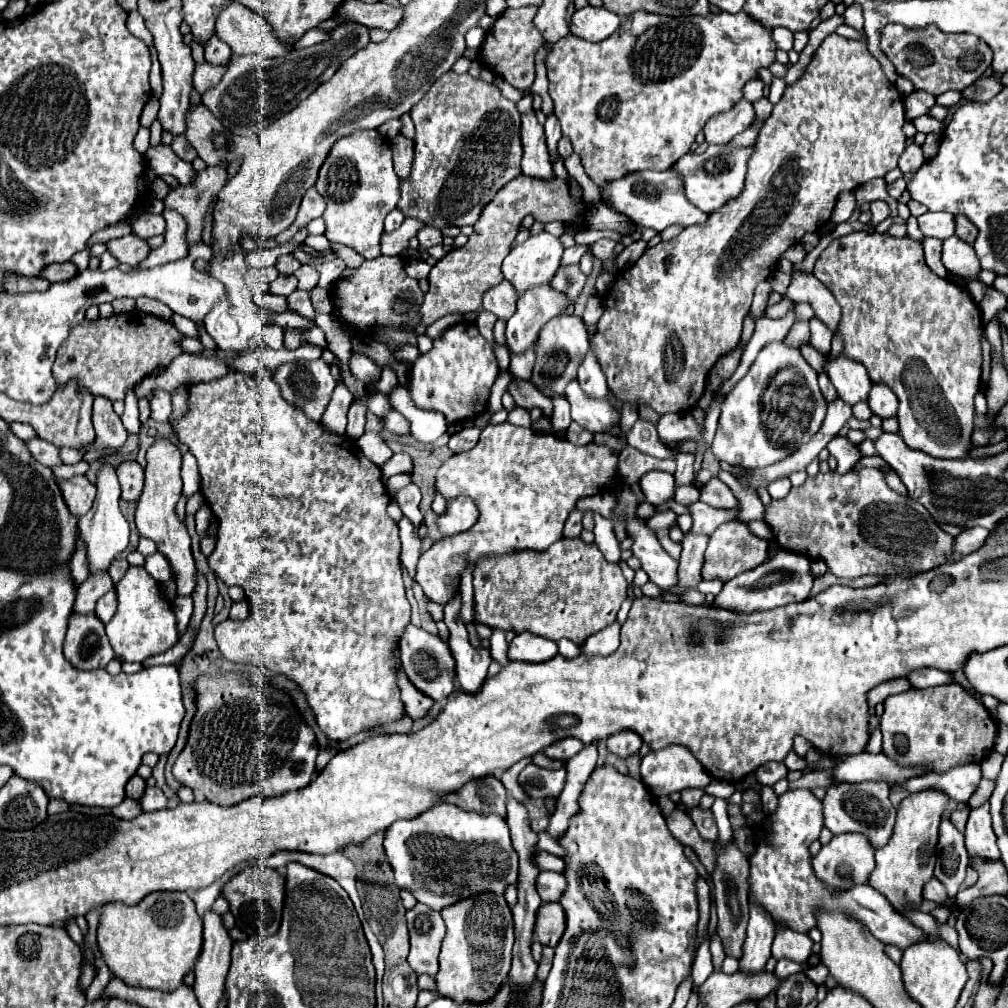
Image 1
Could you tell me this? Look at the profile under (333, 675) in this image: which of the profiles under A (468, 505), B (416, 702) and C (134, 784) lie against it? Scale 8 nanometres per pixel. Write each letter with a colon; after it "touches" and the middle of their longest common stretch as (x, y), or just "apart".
A: apart
B: touches (398, 688)
C: apart

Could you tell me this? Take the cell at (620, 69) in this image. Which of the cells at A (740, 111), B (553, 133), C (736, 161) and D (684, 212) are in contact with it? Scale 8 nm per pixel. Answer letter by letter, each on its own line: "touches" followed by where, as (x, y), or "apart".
A: touches (721, 113)
B: touches (559, 122)
C: touches (677, 159)
D: touches (633, 172)

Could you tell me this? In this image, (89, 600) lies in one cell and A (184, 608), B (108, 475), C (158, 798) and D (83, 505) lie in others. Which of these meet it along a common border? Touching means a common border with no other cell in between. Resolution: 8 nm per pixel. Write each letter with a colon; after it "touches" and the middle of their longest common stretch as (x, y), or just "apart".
A: apart
B: touches (98, 571)
C: apart
D: apart

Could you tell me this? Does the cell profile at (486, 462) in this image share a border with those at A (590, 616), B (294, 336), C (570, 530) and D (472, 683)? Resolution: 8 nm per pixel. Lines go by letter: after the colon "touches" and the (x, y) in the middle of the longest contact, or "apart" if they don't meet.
A: touches (517, 551)
B: apart
C: touches (565, 521)
D: touches (451, 600)

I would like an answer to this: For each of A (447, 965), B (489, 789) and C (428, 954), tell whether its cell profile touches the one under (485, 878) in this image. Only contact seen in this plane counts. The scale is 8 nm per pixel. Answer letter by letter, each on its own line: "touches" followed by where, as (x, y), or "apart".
A: touches (471, 895)
B: touches (473, 811)
C: touches (428, 906)

